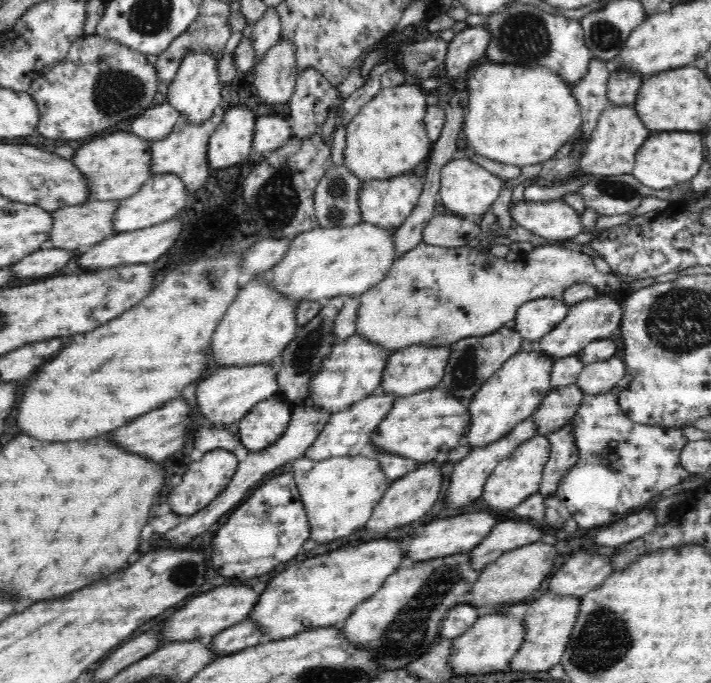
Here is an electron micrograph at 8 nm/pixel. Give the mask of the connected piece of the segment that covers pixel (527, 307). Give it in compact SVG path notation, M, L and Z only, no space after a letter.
M537 298L518 308L515 329L524 340L536 344L545 334L566 318L569 307L562 298Z

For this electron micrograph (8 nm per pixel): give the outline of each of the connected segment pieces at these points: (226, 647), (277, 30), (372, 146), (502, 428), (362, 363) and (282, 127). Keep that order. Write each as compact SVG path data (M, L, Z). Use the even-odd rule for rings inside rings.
M246 619L244 622L236 624L236 626L226 628L224 632L220 632L220 634L211 641L211 649L217 659L234 654L238 652L238 650L256 646L258 642L260 642L260 638L262 638L260 628L258 628L254 622Z
M275 7L267 8L264 16L254 25L250 37L253 40L255 64L258 64L281 38L281 22Z
M414 83L382 87L346 126L343 164L362 183L400 176L428 158L432 142L424 123L428 106L426 95L428 92Z
M535 346L530 352L518 351L511 356L475 393L469 407L469 425L464 434L463 443L473 448L488 446L506 433L515 425L528 417L532 417L538 410L545 397L544 392L551 386L551 372L554 359L546 356Z
M357 332L348 336L347 340L335 343L329 356L322 361L321 369L310 379L308 402L316 409L330 412L332 415L351 408L381 386L390 354L392 349L370 342Z
M274 112L258 116L252 142L253 154L264 157L281 148L292 138L291 126L282 114Z

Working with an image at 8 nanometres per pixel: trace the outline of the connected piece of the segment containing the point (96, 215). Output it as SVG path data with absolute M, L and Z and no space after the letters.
M85 200L82 204L64 207L52 212L53 225L47 246L64 250L85 250L97 245L101 240L116 234L113 216L119 207L118 201Z

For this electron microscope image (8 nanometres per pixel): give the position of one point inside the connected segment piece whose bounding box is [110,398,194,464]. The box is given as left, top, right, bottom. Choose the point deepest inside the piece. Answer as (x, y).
(156, 435)

